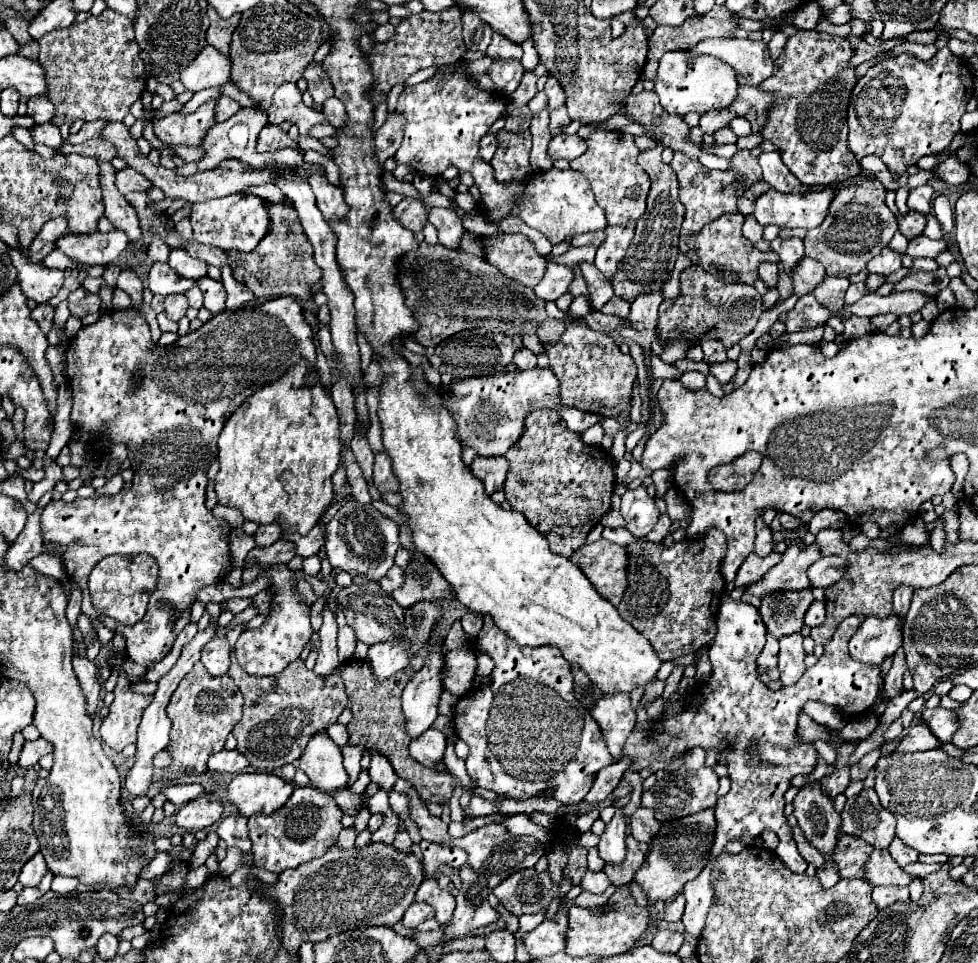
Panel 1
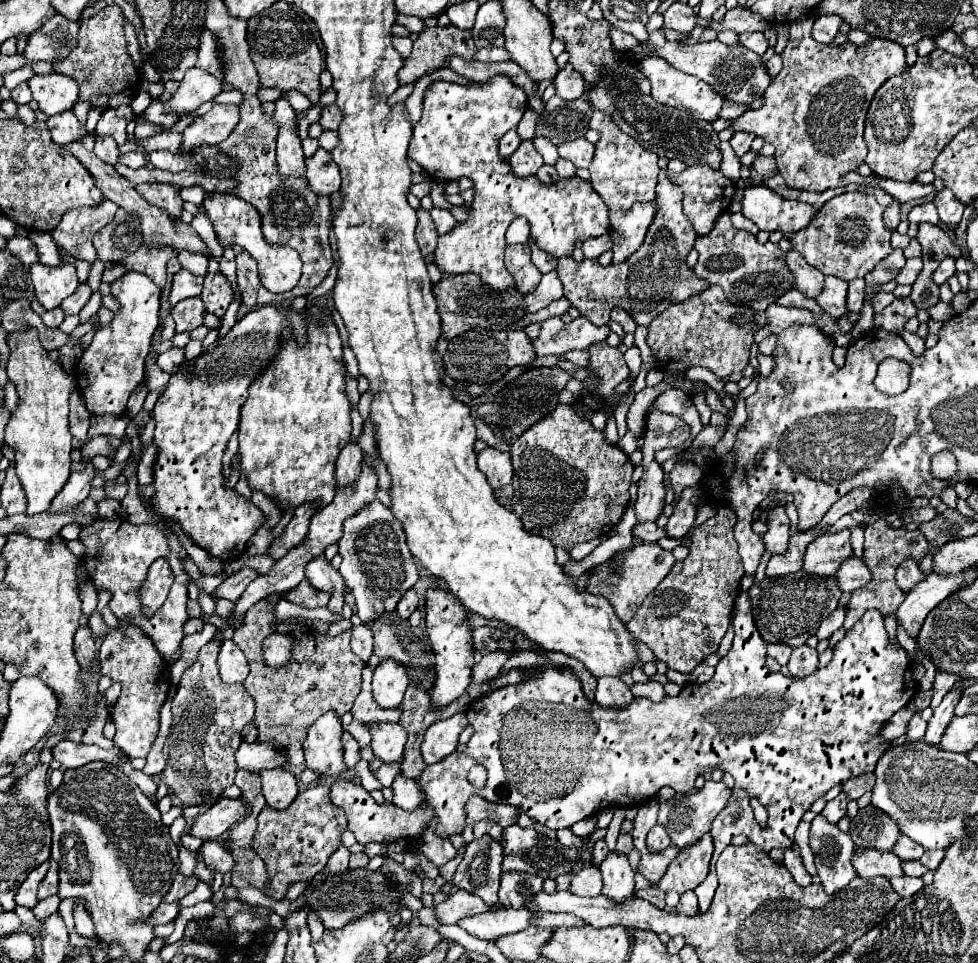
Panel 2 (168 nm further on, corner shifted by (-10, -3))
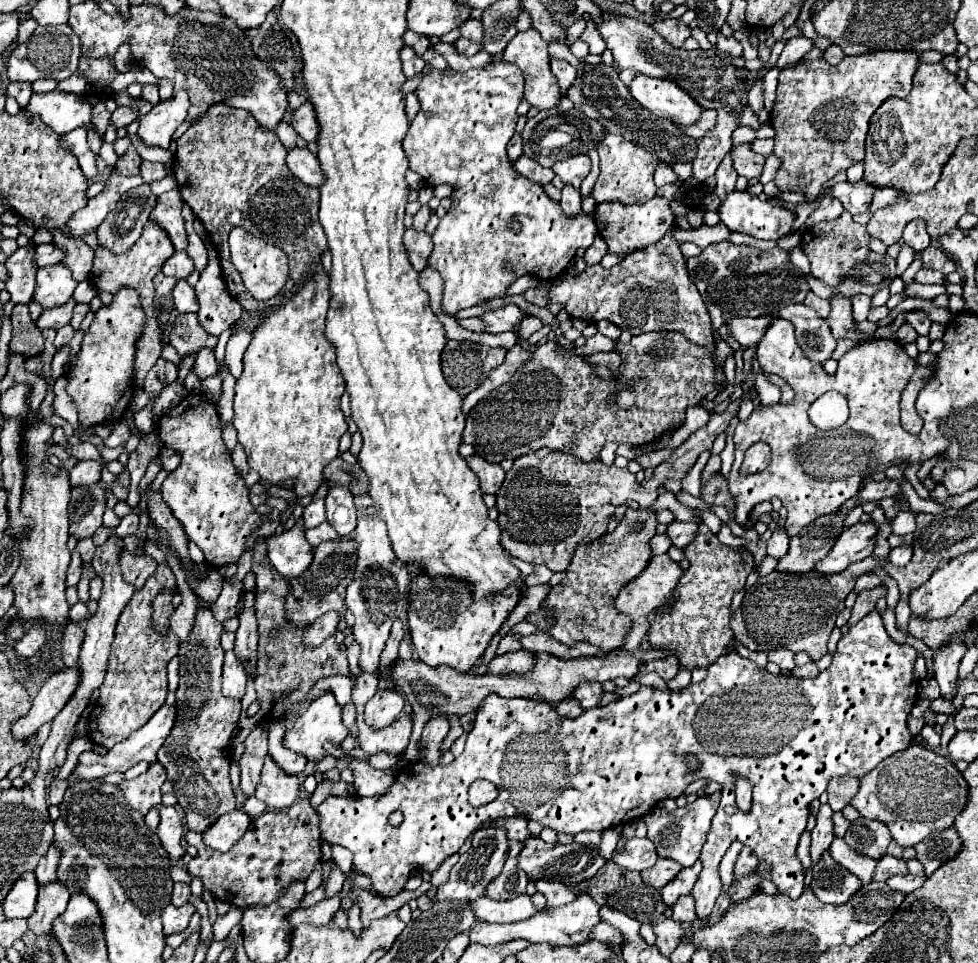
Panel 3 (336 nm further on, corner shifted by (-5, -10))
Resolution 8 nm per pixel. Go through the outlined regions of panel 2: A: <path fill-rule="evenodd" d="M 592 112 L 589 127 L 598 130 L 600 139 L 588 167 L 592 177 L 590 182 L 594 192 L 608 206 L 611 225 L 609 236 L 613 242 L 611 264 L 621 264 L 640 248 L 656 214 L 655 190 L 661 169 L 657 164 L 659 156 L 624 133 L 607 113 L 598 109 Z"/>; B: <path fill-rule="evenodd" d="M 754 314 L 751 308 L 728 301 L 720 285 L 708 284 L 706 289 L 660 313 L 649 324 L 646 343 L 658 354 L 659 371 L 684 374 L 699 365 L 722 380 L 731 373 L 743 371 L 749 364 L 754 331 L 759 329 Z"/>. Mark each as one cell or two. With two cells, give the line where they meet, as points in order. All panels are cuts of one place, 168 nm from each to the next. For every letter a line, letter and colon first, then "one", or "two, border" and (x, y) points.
A: two, border (654, 202), (636, 203), (629, 211), (609, 211)
B: one

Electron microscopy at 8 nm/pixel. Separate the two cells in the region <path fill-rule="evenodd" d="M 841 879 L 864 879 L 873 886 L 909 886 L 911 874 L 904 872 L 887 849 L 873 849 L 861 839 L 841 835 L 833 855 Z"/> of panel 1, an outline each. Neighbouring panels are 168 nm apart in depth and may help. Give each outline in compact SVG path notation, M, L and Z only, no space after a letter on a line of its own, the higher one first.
M842 834L833 855L833 862L839 869L840 878L867 880L864 866L867 865L872 849L870 844L861 839Z
M872 849L867 865L864 866L867 882L873 886L909 886L911 874L904 872L887 849Z

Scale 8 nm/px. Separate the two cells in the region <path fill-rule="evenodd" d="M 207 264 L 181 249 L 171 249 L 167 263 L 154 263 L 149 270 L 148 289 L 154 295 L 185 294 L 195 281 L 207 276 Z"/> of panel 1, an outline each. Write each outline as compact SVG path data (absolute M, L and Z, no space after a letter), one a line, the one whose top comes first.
M171 249L167 264L179 276L183 276L186 279L196 281L199 278L203 278L203 276L207 276L207 264L192 258L190 254L181 249Z
M154 263L149 270L148 289L154 295L185 294L195 286L195 281L179 276L167 263Z

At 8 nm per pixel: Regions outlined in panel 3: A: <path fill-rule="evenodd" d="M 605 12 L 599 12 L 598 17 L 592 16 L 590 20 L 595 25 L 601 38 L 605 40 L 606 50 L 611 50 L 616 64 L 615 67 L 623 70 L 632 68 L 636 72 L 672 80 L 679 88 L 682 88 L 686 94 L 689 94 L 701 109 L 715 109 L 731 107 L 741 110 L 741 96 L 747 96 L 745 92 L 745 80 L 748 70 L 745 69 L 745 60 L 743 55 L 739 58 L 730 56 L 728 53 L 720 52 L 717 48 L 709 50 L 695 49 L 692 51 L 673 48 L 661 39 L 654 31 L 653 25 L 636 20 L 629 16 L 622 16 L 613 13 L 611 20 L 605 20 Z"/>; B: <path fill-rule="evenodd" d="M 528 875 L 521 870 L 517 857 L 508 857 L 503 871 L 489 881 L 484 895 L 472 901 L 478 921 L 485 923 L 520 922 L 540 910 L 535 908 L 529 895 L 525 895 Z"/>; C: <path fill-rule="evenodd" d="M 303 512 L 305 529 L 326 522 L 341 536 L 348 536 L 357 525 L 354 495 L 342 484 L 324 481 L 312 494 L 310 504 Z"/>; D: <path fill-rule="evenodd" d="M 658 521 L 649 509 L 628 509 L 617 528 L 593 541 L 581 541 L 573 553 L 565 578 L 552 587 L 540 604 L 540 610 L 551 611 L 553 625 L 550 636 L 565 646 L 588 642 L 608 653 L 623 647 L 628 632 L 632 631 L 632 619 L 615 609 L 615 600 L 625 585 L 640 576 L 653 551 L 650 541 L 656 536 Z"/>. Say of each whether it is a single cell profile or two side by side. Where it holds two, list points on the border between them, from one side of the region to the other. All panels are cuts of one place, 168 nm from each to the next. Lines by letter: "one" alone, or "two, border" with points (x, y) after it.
A: one
B: two, border (483, 895), (499, 900), (515, 895), (524, 895)
C: two, border (329, 484), (323, 503), (326, 520)
D: one

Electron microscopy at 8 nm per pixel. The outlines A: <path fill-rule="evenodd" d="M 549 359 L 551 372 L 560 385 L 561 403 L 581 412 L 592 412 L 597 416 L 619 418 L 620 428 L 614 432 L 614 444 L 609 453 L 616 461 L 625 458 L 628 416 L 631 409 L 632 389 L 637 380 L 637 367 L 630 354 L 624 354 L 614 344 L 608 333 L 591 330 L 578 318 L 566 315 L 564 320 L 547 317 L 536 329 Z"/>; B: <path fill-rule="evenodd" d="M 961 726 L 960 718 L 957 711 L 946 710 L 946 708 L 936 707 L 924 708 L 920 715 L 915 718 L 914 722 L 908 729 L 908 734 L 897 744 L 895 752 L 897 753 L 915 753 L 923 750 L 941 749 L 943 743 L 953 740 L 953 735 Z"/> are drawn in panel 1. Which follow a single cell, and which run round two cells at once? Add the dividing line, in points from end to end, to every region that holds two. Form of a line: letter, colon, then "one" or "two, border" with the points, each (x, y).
A: two, border (563, 320), (565, 329), (557, 342), (543, 345)
B: two, border (917, 718), (922, 720), (943, 742)

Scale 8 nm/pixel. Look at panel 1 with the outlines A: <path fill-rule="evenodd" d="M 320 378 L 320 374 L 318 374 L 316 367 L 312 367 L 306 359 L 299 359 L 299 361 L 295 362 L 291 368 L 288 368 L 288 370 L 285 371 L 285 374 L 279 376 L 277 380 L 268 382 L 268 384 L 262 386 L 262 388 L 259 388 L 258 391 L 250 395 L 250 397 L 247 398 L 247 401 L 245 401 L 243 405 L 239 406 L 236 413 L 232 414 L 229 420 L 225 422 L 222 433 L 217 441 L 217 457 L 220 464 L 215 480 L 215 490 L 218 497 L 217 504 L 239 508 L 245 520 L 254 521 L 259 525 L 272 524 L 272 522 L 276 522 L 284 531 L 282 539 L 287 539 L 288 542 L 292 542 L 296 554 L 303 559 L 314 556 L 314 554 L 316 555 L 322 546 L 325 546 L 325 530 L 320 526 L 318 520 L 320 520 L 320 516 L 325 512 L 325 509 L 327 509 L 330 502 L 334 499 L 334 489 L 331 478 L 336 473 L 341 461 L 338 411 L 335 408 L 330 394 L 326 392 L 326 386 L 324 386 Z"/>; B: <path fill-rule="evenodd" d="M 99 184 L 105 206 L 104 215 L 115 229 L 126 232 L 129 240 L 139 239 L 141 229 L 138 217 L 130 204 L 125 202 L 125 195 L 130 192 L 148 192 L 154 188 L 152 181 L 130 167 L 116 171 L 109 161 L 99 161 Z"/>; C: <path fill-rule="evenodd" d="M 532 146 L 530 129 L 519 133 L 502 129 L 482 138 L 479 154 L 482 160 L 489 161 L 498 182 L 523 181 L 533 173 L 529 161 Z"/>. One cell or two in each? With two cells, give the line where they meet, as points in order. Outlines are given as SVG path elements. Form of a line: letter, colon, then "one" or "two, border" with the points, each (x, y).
A: two, border (317, 523), (304, 534), (299, 533), (294, 528), (287, 529), (284, 532)
B: two, border (117, 171), (114, 174), (115, 187), (124, 195)
C: two, border (497, 133), (497, 147), (490, 161)

